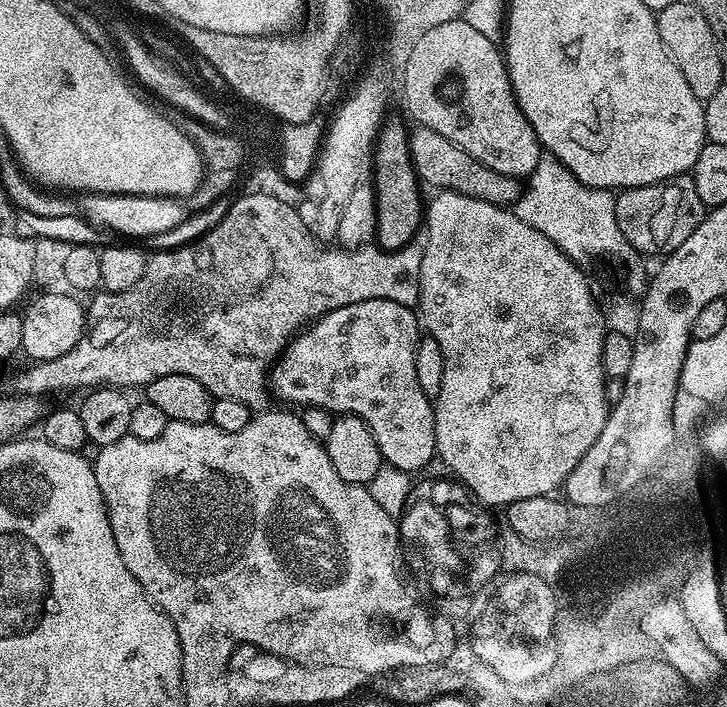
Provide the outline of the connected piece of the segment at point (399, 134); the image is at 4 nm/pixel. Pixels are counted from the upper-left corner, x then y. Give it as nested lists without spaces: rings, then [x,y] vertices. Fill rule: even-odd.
[[[385,119],[376,136],[372,167],[376,189],[376,234],[375,243],[386,252],[393,252],[413,243],[416,231],[421,231],[426,216],[426,204],[420,201],[421,181],[416,175],[416,167],[410,154],[409,125],[400,120]]]

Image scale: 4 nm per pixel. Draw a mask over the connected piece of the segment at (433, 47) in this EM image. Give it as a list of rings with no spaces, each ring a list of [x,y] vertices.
[[[462,18],[450,22],[442,22],[440,26],[434,26],[433,29],[426,30],[422,34],[412,49],[409,60],[402,64],[402,69],[404,69],[404,100],[408,103],[408,112],[416,119],[415,123],[417,125],[430,130],[438,130],[438,134],[442,134],[442,138],[450,138],[450,142],[454,142],[459,148],[466,150],[466,154],[478,158],[478,162],[490,166],[490,170],[498,170],[498,174],[506,174],[517,178],[527,178],[532,175],[540,161],[542,145],[539,138],[534,134],[530,122],[516,105],[516,96],[512,92],[511,82],[508,81],[508,65],[504,63],[504,57],[497,41],[486,38],[486,34],[478,34],[478,30],[474,30],[474,26],[470,26]]]

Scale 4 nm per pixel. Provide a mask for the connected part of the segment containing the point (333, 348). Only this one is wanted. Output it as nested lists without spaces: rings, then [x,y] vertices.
[[[367,300],[366,302],[354,302],[350,306],[342,306],[324,313],[323,316],[317,316],[303,330],[295,333],[288,345],[280,353],[278,359],[270,368],[270,392],[273,397],[276,396],[281,400],[281,405],[296,406],[292,404],[300,404],[299,406],[307,406],[310,408],[324,408],[333,414],[343,414],[346,416],[356,416],[369,427],[370,434],[373,435],[374,442],[377,443],[381,458],[384,464],[394,466],[398,470],[409,474],[416,474],[416,471],[427,469],[433,463],[436,456],[436,431],[434,430],[434,422],[438,419],[437,413],[434,411],[433,401],[422,390],[422,386],[418,386],[418,374],[414,371],[414,354],[416,353],[416,343],[422,335],[421,325],[418,323],[418,316],[413,309],[402,306],[398,302],[390,302],[389,300]]]

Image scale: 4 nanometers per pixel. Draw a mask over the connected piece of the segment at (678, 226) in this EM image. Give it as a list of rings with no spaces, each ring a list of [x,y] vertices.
[[[688,174],[646,186],[625,188],[617,191],[615,197],[614,214],[618,218],[618,230],[622,230],[626,242],[645,257],[663,258],[678,250],[678,246],[698,230],[706,215],[702,198],[698,198],[698,190]]]

